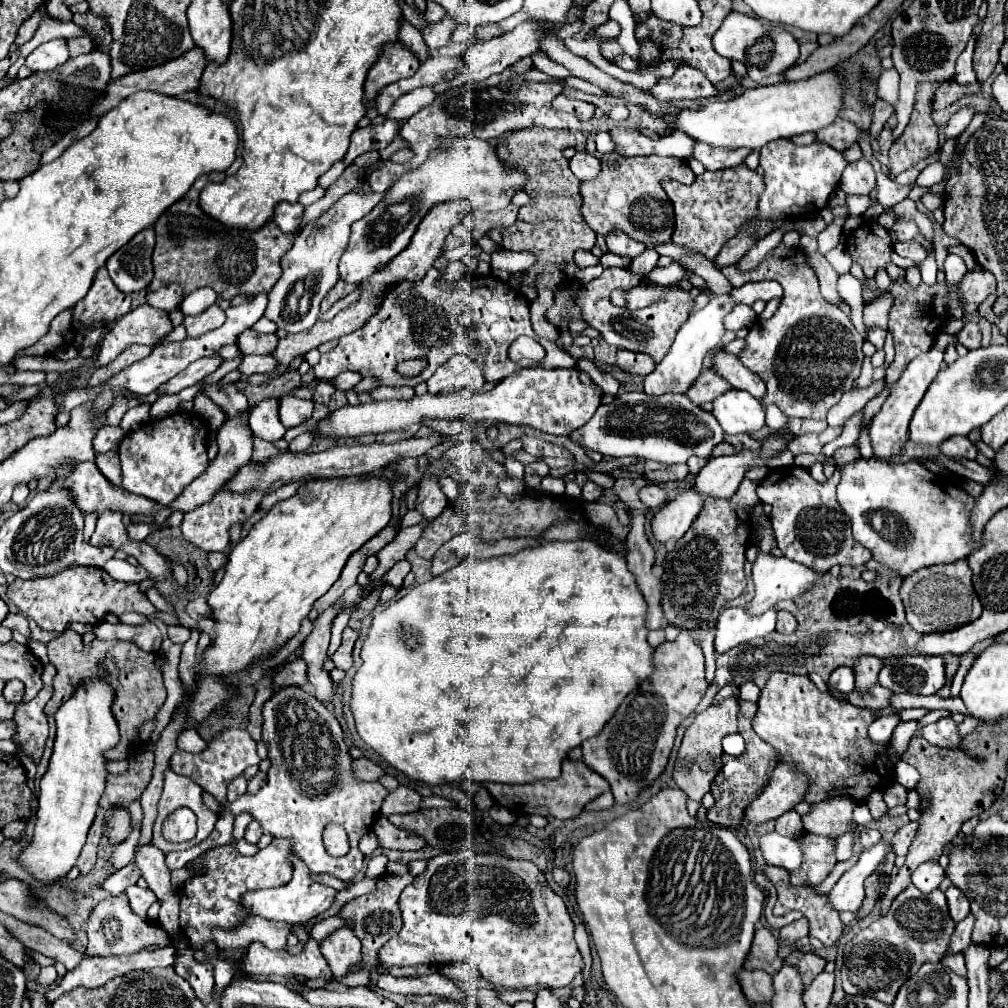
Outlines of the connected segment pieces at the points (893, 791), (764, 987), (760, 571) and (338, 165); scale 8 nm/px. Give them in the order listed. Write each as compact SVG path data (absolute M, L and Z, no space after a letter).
M892 784L884 790L884 802L888 808L894 808L906 803L906 788L902 784Z
M740 970L738 980L748 1000L752 1002L770 1002L772 1000L772 976L760 970Z
M758 552L758 558L756 558L754 566L752 566L752 578L754 578L754 586L756 586L756 596L752 598L750 604L746 604L746 608L752 614L762 614L764 610L776 606L782 600L794 600L794 598L802 596L804 592L808 592L812 586L818 584L822 574L818 574L816 570L812 570L812 568L804 566L804 564L792 562L788 558L776 558L776 556Z
M342 160L334 163L332 167L318 179L318 185L324 189L327 189L341 176L347 166Z

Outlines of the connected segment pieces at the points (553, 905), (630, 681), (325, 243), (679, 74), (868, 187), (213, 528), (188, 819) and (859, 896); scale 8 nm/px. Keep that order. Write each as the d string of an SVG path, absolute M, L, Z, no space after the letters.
M454 852L454 854L440 854L434 856L432 860L428 860L426 870L414 878L414 882L400 894L398 906L402 910L402 930L390 938L382 948L380 948L380 966L362 966L358 972L350 972L342 978L342 984L348 988L354 986L370 986L372 984L372 974L388 974L388 970L392 966L416 966L416 964L428 964L428 966L444 966L444 964L452 964L452 962L466 962L472 964L480 970L482 978L488 980L490 984L494 984L496 988L510 988L510 990L522 990L522 988L564 988L572 982L572 978L582 970L582 956L576 948L574 942L574 924L570 920L570 914L566 910L566 904L562 902L562 898L550 890L544 872L540 872L532 862L526 860L514 860L514 858L506 858L500 854L474 854L472 858L466 860L464 852Z
M594 540L546 542L536 548L520 550L518 554L490 560L468 556L456 568L432 578L426 584L414 586L404 598L396 600L374 618L360 654L364 664L356 672L352 684L352 712L356 718L356 730L360 738L396 770L432 786L462 780L526 784L544 778L558 778L560 764L568 750L580 746L586 738L596 736L612 718L620 702L632 690L636 690L644 678L654 674L654 648L646 640L650 632L646 628L646 614L648 604L644 602L640 588L636 586L634 574L628 570L626 558L596 544Z
M344 194L328 212L324 212L318 220L310 222L298 236L290 252L282 258L282 276L274 284L274 288L268 292L268 306L266 306L266 318L272 320L278 328L284 328L286 332L300 332L308 330L318 322L320 314L320 302L328 294L328 290L338 282L338 260L348 244L350 226L352 222L366 216L384 196L380 194Z
M680 66L672 78L664 78L662 82L658 82L654 88L646 92L660 101L675 105L682 100L694 100L702 96L712 98L719 94L716 86L710 84L706 76L692 66Z
M866 158L848 164L840 180L840 188L846 194L870 194L874 186L876 186L876 170Z
M218 490L214 498L200 508L184 514L184 520L180 524L180 530L188 542L192 542L196 548L204 552L228 552L230 546L230 530L234 524L244 524L260 504L262 496L258 492L252 494L232 494L232 492L222 492Z
M178 808L164 822L164 838L172 842L186 842L196 834L196 816L188 808Z
M880 840L876 846L864 850L858 862L840 876L840 880L828 894L832 906L838 912L844 912L844 910L856 912L860 908L864 900L864 880L878 868L878 864L884 862L890 850L892 850L892 844L886 840Z

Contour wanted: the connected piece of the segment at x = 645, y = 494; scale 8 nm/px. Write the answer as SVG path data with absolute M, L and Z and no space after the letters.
M644 486L640 490L640 500L648 506L648 508L660 508L666 504L666 492L660 486Z

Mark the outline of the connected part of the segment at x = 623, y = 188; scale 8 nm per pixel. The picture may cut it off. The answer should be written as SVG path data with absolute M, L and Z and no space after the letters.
M616 152L604 154L600 162L602 176L598 180L580 184L580 194L584 198L582 216L588 226L600 236L608 236L620 230L632 240L644 242L648 248L670 242L674 230L674 210L668 194L662 188L662 180L672 178L682 184L692 184L694 172L690 170L688 162L662 156L624 158Z

